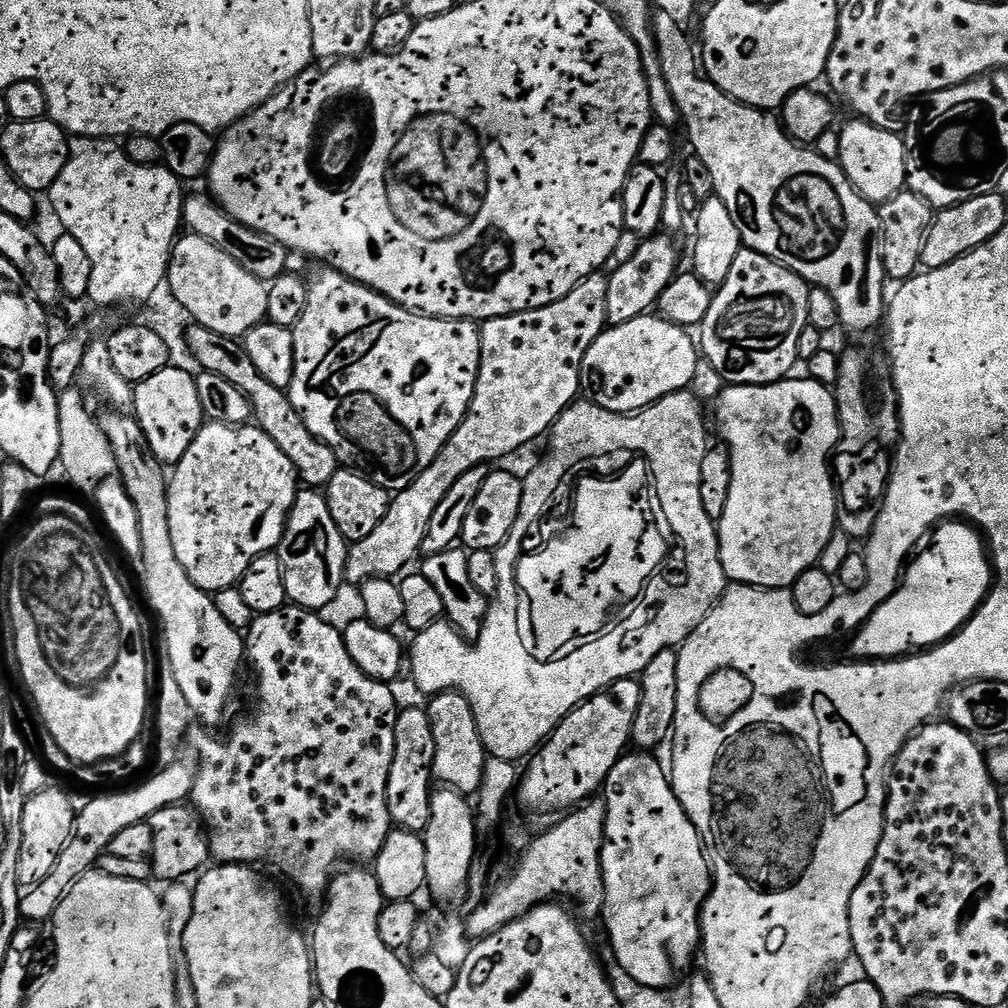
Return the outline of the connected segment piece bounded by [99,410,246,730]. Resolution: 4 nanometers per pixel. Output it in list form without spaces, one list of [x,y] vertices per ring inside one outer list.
[[[108,410],[105,416],[99,417],[100,428],[110,442],[110,450],[114,454],[118,479],[134,502],[134,510],[138,510],[138,530],[142,534],[142,554],[138,564],[144,567],[144,592],[148,595],[148,604],[156,611],[160,619],[160,628],[164,631],[164,648],[166,659],[174,666],[174,678],[186,702],[190,706],[193,717],[200,720],[207,729],[216,730],[224,720],[224,711],[236,692],[236,679],[240,676],[240,667],[246,664],[246,640],[241,629],[230,626],[222,614],[218,614],[215,599],[203,592],[194,582],[190,582],[190,574],[182,570],[182,562],[178,562],[178,554],[174,554],[174,542],[170,539],[170,510],[168,509],[168,481],[165,465],[152,453],[146,442],[146,434],[135,415],[125,414],[120,410]]]

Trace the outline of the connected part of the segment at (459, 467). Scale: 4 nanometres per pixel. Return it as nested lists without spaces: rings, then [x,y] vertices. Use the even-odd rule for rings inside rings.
[[[598,271],[578,282],[578,286],[574,286],[574,290],[566,294],[566,298],[550,306],[483,321],[480,328],[480,369],[468,413],[464,415],[464,420],[456,427],[454,434],[444,443],[442,450],[438,450],[434,462],[430,462],[430,466],[426,466],[426,470],[422,470],[422,474],[414,478],[410,487],[403,488],[391,497],[386,518],[382,518],[382,522],[378,522],[376,529],[366,538],[355,541],[349,547],[344,575],[349,585],[359,586],[366,580],[399,577],[405,571],[403,568],[416,555],[421,555],[430,518],[434,518],[434,510],[438,510],[442,498],[450,494],[454,482],[458,482],[458,478],[462,478],[466,470],[474,470],[483,464],[491,465],[492,460],[500,460],[503,456],[526,447],[543,432],[545,435],[556,419],[581,395],[580,367],[586,358],[586,350],[590,350],[590,346],[608,324],[607,289],[608,276],[603,271]]]

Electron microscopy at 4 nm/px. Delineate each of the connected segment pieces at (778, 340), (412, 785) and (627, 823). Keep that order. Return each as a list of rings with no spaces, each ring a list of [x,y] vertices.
[[[741,247],[724,283],[715,289],[706,318],[698,325],[703,359],[729,385],[777,384],[798,364],[798,338],[808,325],[810,286],[777,260]]]
[[[423,707],[408,708],[399,713],[394,726],[394,762],[390,766],[390,782],[388,783],[388,805],[390,818],[397,829],[423,833],[430,822],[430,802],[434,791],[432,763],[434,762],[434,730],[430,730],[430,718]]]
[[[632,750],[621,756],[602,789],[606,806],[604,845],[600,851],[604,871],[602,921],[612,943],[611,959],[642,986],[668,990],[676,980],[676,972],[686,971],[692,959],[697,959],[702,944],[700,914],[712,895],[714,881],[702,838],[682,802],[678,802],[665,765],[663,768],[652,756],[655,755],[648,750]]]

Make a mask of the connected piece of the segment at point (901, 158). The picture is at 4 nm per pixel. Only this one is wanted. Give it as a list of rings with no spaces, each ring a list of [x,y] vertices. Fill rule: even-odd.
[[[856,118],[853,121],[840,132],[838,163],[862,198],[869,200],[873,206],[885,204],[890,198],[905,191],[908,182],[903,135],[899,131],[876,128],[867,120]]]

